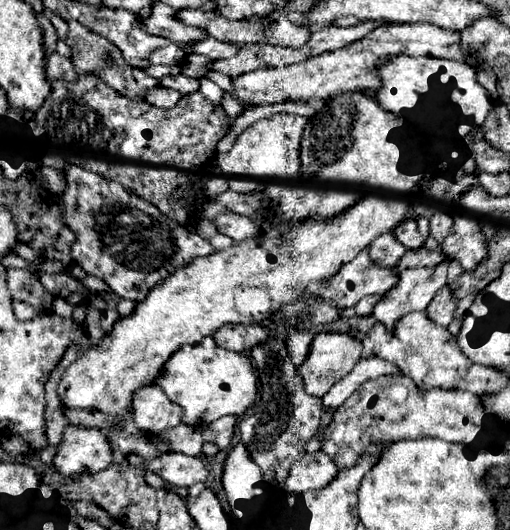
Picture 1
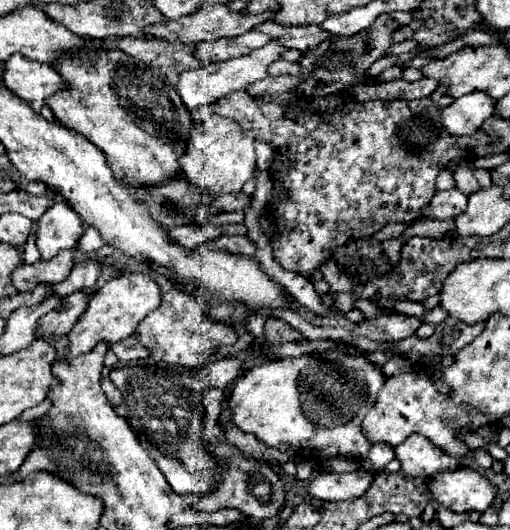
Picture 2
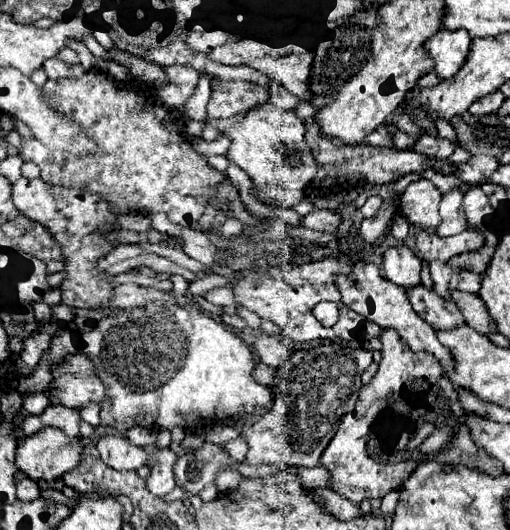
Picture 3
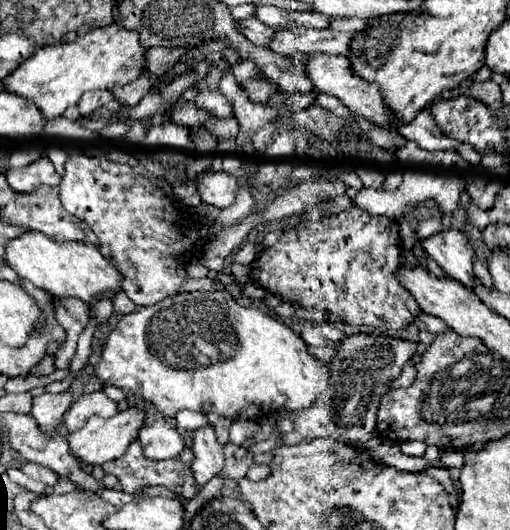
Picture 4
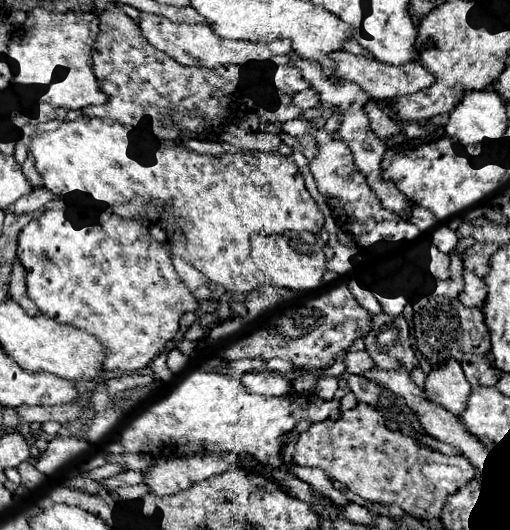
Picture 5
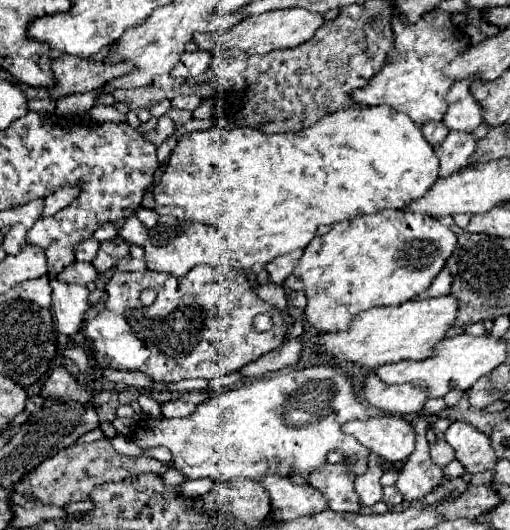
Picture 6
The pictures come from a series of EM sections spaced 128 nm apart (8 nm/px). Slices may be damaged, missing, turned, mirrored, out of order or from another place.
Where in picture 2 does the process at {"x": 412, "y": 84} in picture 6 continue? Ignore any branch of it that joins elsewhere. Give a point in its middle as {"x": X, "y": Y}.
{"x": 490, "y": 69}

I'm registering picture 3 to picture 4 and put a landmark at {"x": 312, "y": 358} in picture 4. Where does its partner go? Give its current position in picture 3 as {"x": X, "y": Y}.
{"x": 272, "y": 379}

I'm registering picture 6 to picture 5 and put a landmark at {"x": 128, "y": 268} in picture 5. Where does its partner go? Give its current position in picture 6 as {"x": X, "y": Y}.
{"x": 350, "y": 251}

